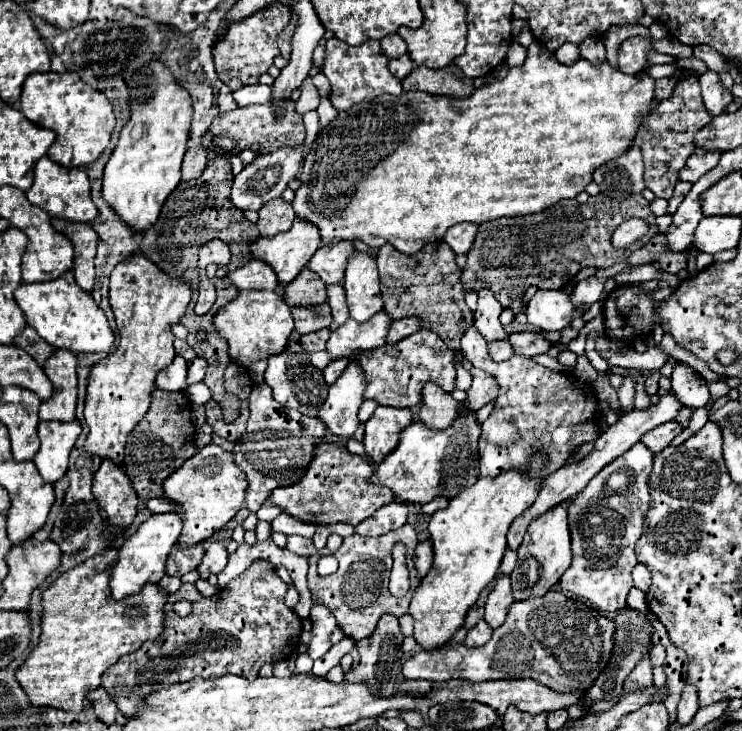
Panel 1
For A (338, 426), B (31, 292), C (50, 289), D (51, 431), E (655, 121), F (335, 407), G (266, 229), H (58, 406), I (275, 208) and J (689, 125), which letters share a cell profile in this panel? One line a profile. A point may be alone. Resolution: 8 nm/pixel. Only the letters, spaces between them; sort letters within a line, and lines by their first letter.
A F
B C
D
E J
G I
H

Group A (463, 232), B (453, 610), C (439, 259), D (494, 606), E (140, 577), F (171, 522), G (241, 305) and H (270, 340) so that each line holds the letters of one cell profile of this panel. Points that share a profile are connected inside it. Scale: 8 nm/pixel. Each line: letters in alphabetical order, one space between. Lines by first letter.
A
B
C
D
E F
G H

